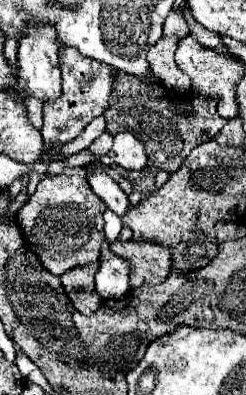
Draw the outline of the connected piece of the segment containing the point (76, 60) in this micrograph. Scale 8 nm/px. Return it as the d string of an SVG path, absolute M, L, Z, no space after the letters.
M64 46L58 52L58 56L62 68L62 96L56 100L48 100L44 104L44 126L40 132L46 142L46 148L52 142L66 144L74 140L86 128L86 124L90 124L96 116L102 116L108 108L108 100L114 92L116 80L116 70L110 64L86 58L72 46Z

